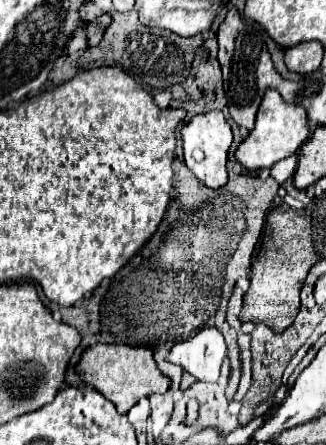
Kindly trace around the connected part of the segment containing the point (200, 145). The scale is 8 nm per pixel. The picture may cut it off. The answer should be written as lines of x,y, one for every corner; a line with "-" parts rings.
208,111
194,115
192,121
182,129
182,141
184,141
186,165
196,175
196,179
210,189
218,189
226,185
228,181
226,161
228,161
228,147
232,143
232,131
222,111

